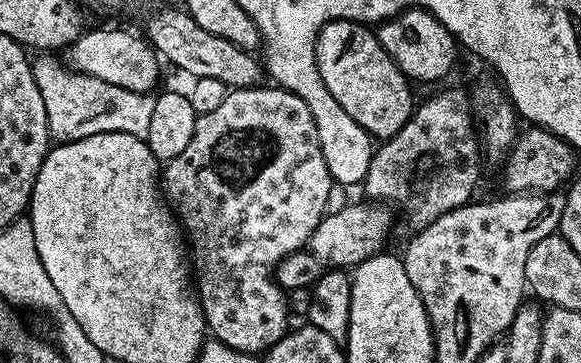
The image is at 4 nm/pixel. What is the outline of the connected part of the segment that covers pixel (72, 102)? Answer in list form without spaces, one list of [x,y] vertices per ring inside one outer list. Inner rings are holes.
[[[42,55],[39,57],[42,58],[33,62],[34,78],[36,79],[36,87],[40,87],[40,96],[44,99],[44,111],[48,115],[51,138],[57,139],[59,142],[75,141],[97,133],[127,133],[145,138],[148,122],[152,120],[153,96],[145,93],[133,93],[124,87],[96,83],[94,78],[85,75],[74,75],[71,81],[63,83],[62,89],[54,89],[54,61],[50,58],[53,56]]]

